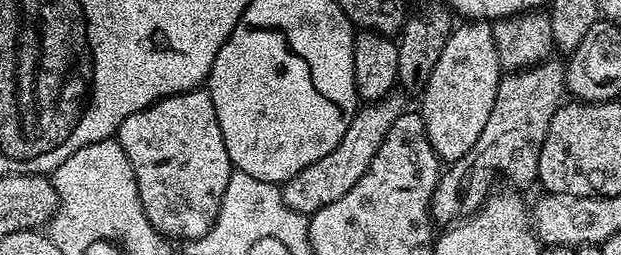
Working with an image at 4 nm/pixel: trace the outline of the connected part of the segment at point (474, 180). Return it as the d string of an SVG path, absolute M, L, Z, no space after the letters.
M549 57L537 66L508 73L501 78L494 107L482 133L469 152L441 174L432 198L435 224L452 225L474 214L493 190L496 174L505 175L511 186L525 189L538 179L538 157L554 113L566 95L565 64Z

